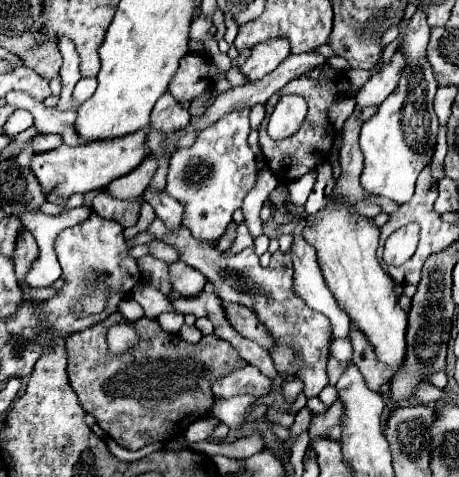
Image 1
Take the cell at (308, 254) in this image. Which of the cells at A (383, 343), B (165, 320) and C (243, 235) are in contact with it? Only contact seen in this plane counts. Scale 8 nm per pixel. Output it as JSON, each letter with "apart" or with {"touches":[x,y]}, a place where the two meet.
{"A":{"touches":[324,279]},"B":"apart","C":"apart"}

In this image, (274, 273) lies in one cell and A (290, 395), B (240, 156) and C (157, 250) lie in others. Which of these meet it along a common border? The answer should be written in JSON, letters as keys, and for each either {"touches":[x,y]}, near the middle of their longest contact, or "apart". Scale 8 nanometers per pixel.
{"A":{"touches":[298,379]},"B":{"touches":[193,235]},"C":{"touches":[170,245]}}

